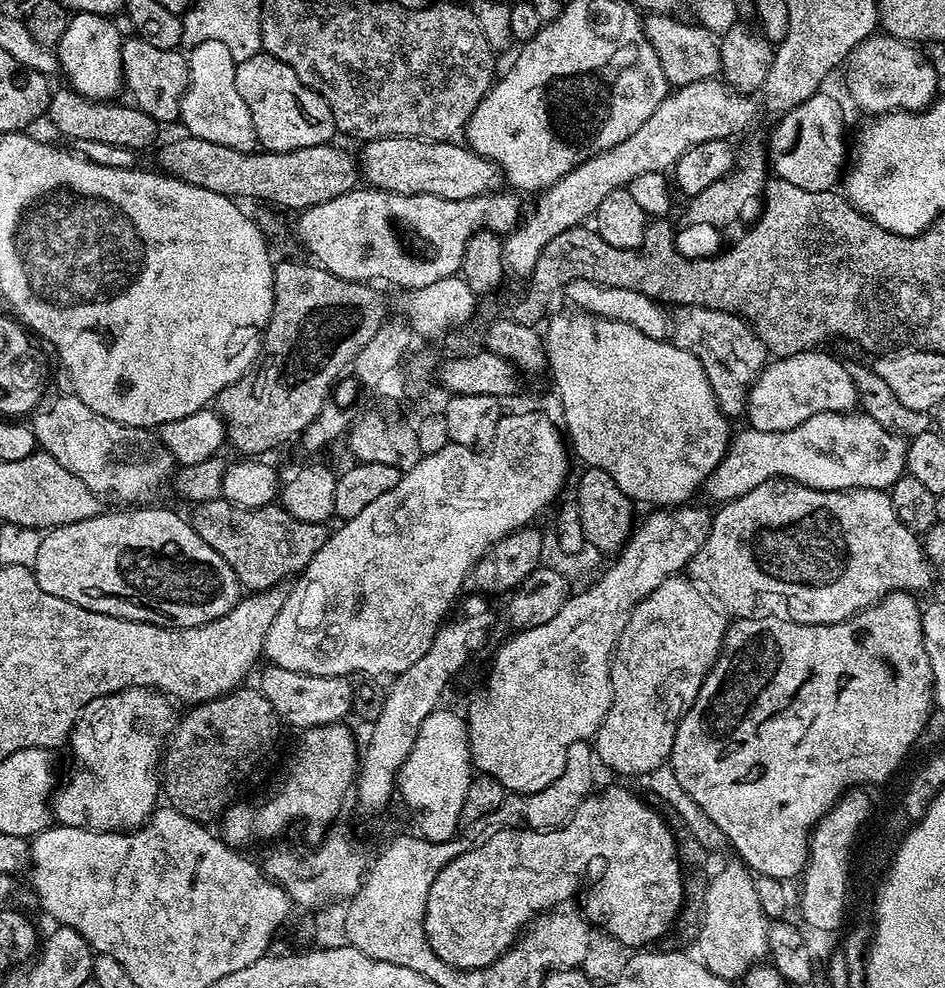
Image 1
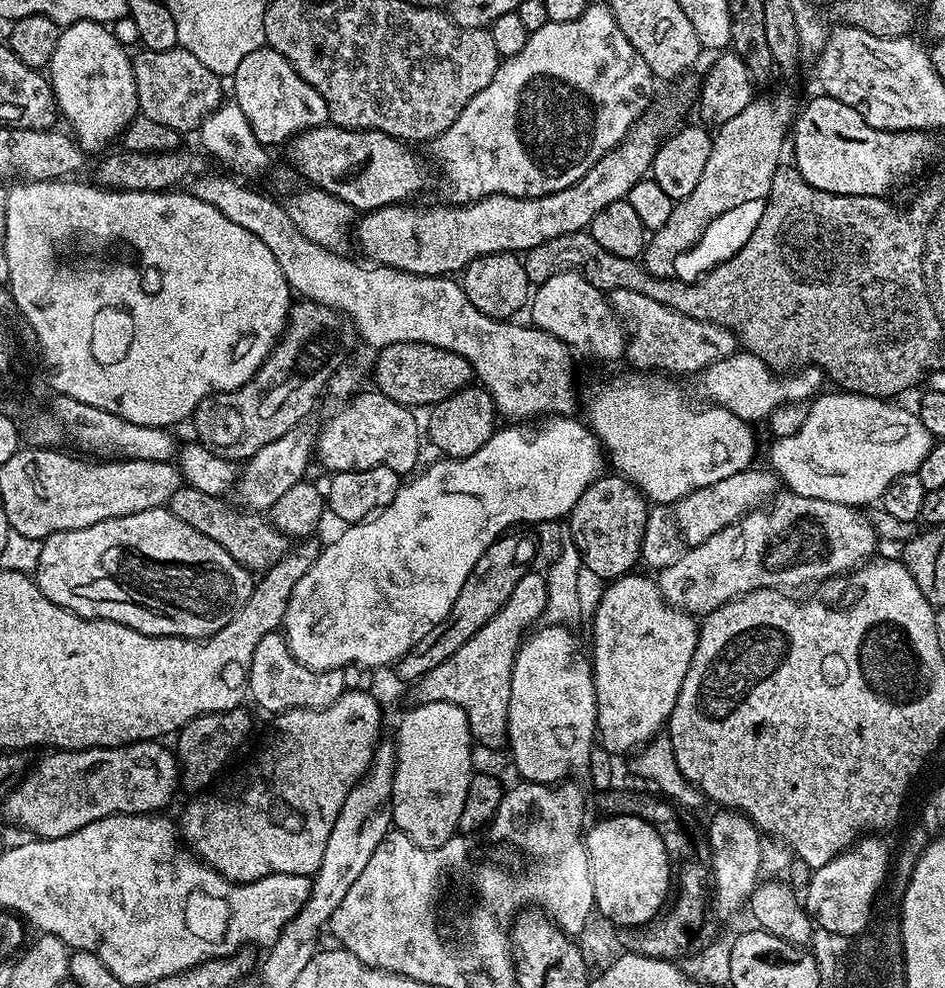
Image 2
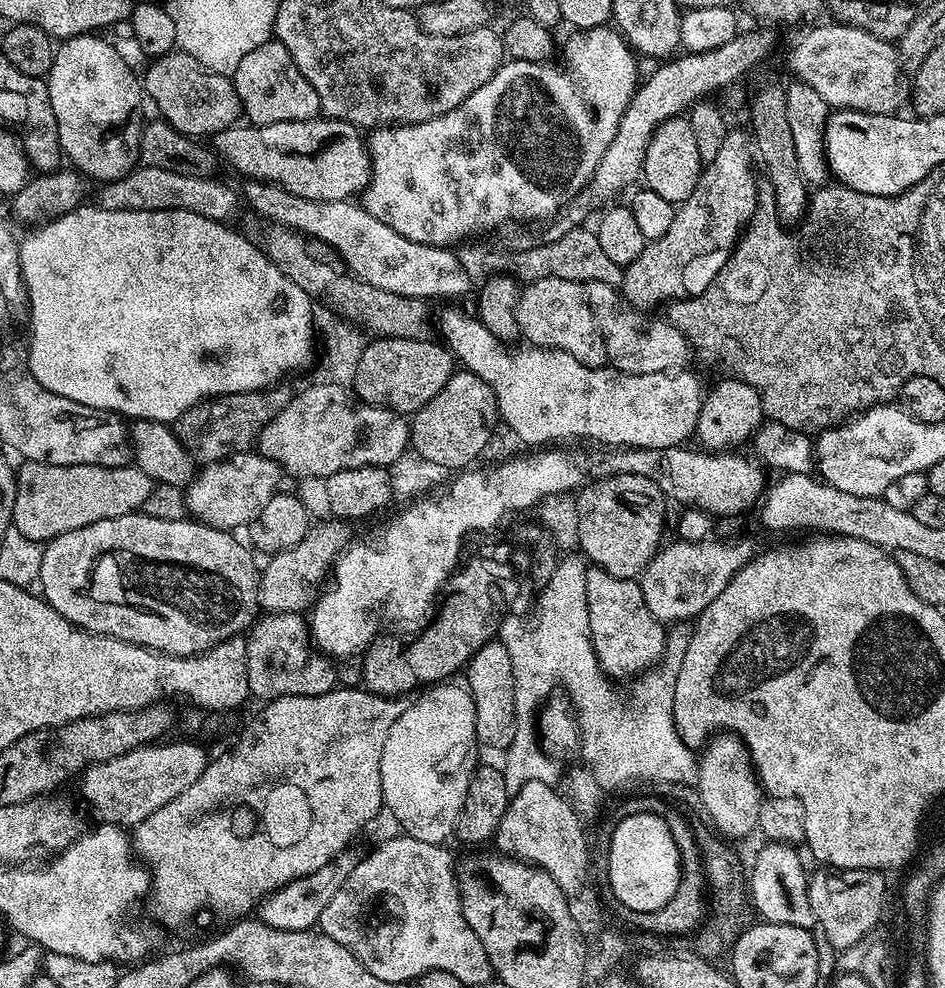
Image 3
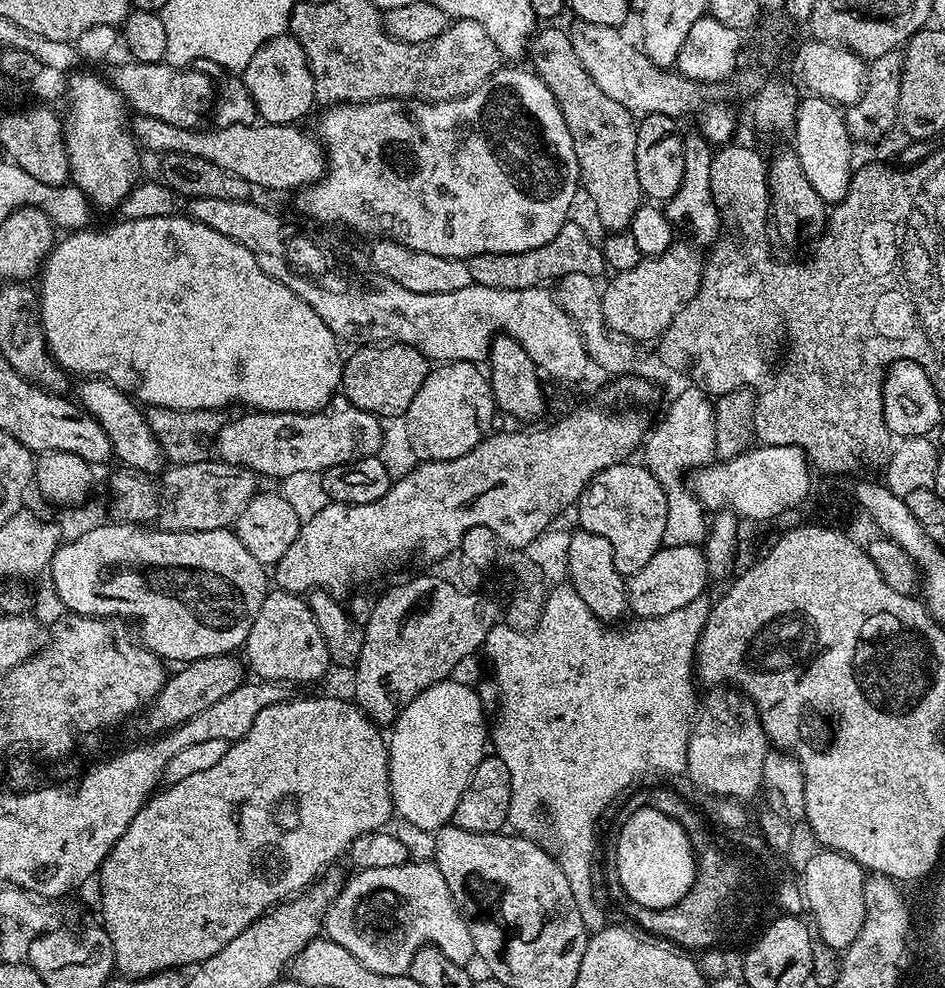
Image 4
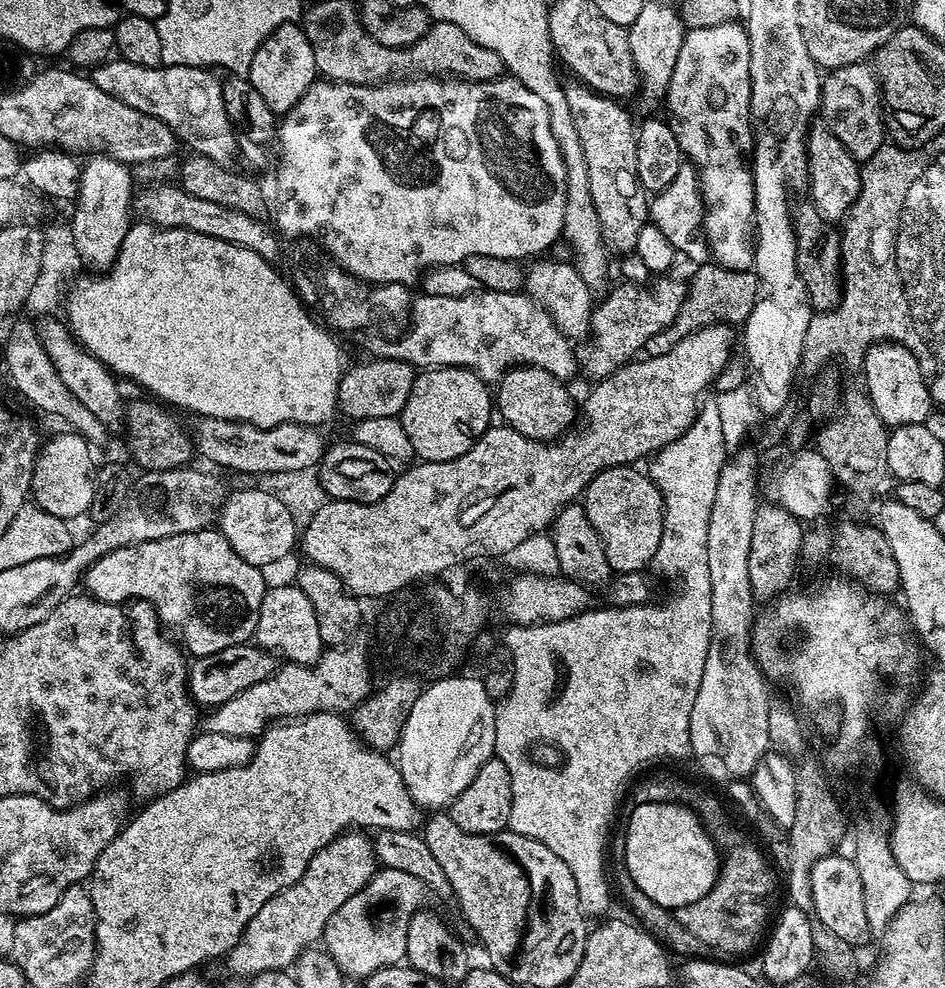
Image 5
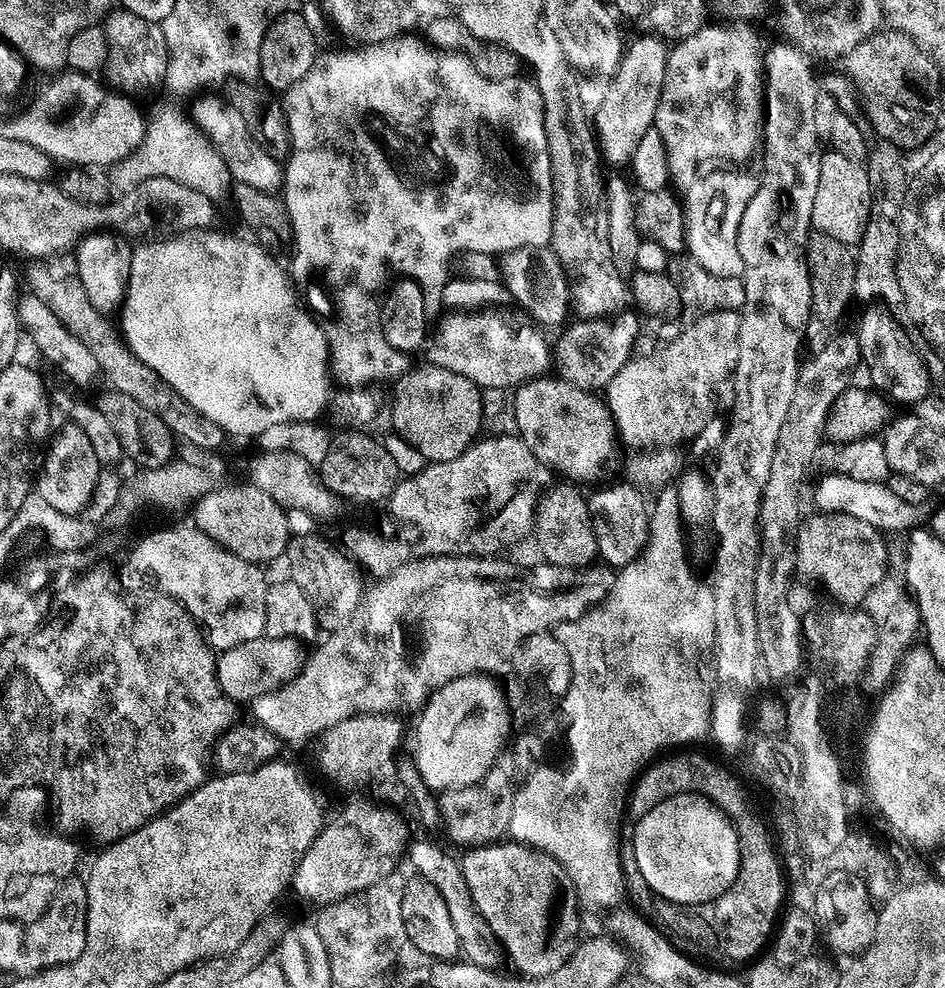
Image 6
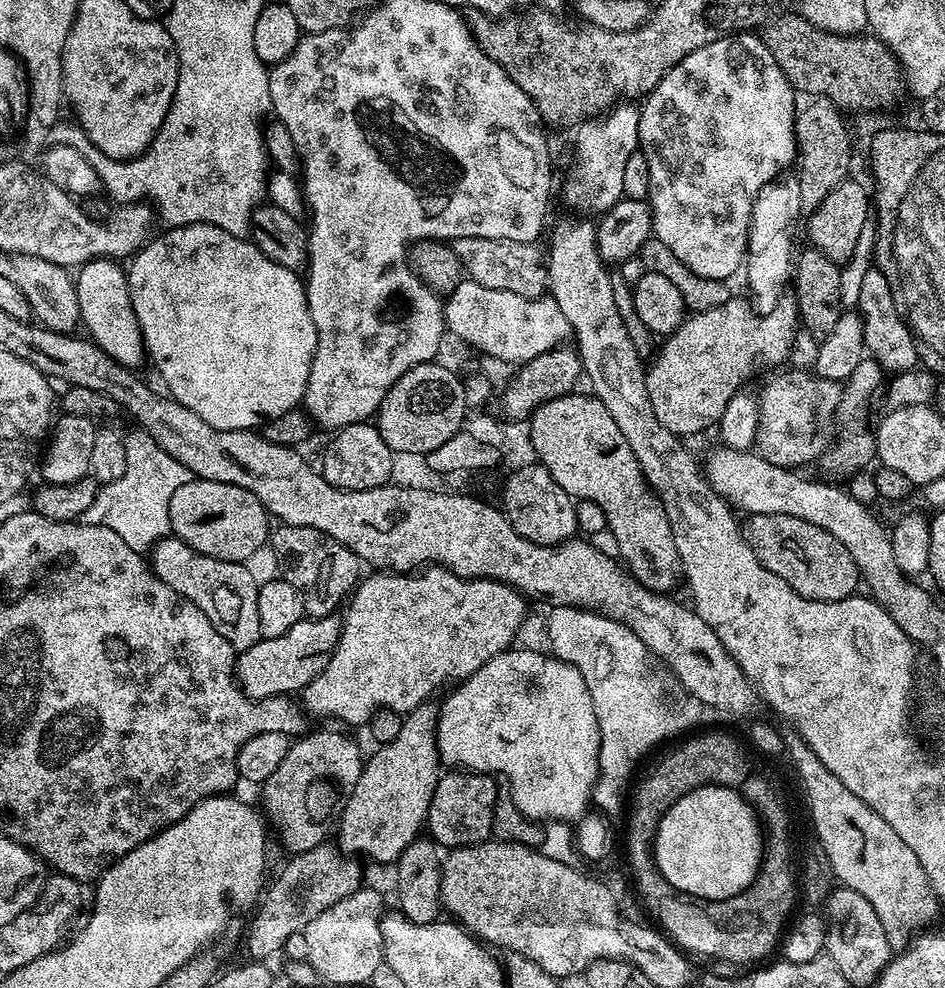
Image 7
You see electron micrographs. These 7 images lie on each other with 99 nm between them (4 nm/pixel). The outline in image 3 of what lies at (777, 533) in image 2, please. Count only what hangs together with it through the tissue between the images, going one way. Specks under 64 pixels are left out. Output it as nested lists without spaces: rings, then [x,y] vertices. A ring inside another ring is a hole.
[[[682,540],[665,543],[642,571],[638,583],[647,609],[661,622],[692,622],[726,590],[738,570],[754,558],[748,540]]]

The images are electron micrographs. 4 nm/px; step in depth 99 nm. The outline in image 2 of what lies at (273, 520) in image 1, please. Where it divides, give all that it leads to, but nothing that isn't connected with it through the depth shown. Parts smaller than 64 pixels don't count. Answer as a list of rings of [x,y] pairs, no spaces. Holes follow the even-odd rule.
[[[182,486],[178,494],[170,498],[166,507],[178,518],[182,518],[186,526],[194,526],[198,534],[206,534],[206,538],[218,542],[218,546],[222,546],[222,550],[226,550],[226,554],[230,554],[234,562],[238,562],[249,572],[253,574],[267,572],[270,566],[274,566],[290,551],[289,537],[279,532],[267,515],[241,510],[236,506],[231,508],[228,502],[227,499],[218,496],[202,494],[202,490],[197,488]]]

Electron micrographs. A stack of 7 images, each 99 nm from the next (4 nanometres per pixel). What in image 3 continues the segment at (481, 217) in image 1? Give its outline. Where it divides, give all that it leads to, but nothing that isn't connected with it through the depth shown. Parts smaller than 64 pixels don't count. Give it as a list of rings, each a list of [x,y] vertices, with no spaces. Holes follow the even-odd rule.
[[[738,34],[730,38],[722,46],[705,52],[688,52],[684,56],[668,58],[661,68],[641,83],[632,96],[632,101],[622,114],[622,122],[618,122],[618,130],[614,134],[614,142],[606,146],[606,154],[598,162],[594,174],[586,182],[586,186],[570,202],[560,207],[559,212],[547,221],[543,242],[554,242],[562,238],[562,234],[570,234],[570,230],[585,227],[592,215],[595,217],[623,188],[631,189],[635,180],[641,179],[646,158],[646,146],[650,146],[650,138],[654,138],[654,130],[662,126],[670,118],[687,113],[697,100],[705,94],[716,94],[719,88],[740,80],[750,68],[762,63],[772,52],[772,40],[768,36],[744,36]]]

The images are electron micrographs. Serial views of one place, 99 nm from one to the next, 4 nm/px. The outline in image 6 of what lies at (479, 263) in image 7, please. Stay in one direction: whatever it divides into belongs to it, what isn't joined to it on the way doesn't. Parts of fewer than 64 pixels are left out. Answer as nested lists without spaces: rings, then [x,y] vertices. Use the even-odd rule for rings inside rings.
[[[551,247],[519,248],[503,253],[498,260],[498,276],[502,281],[503,291],[507,295],[509,292],[538,323],[559,329],[569,319],[568,280],[565,279],[564,271]]]

